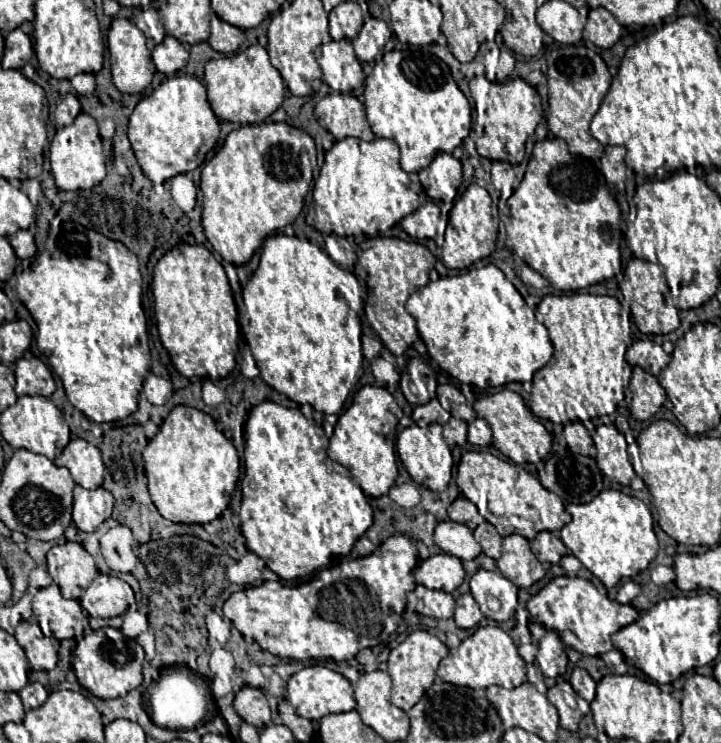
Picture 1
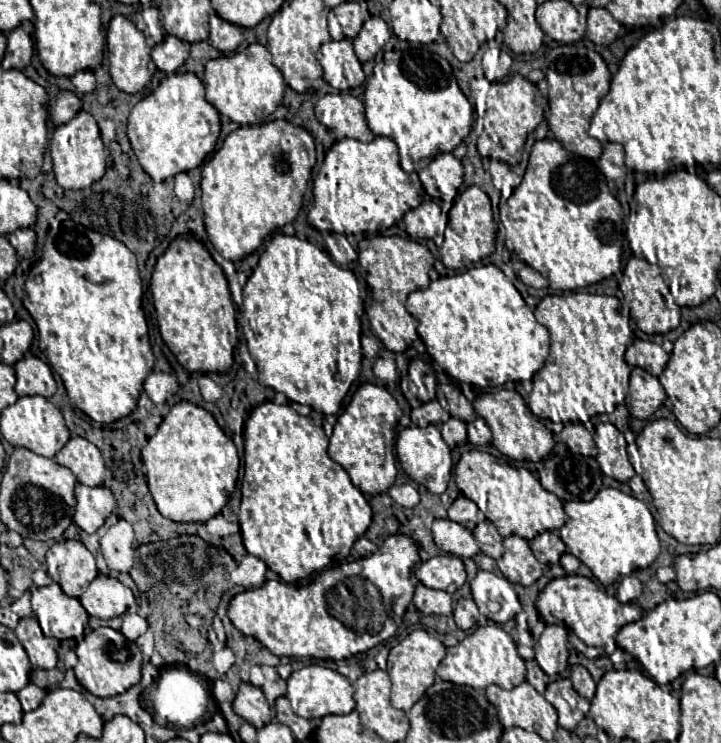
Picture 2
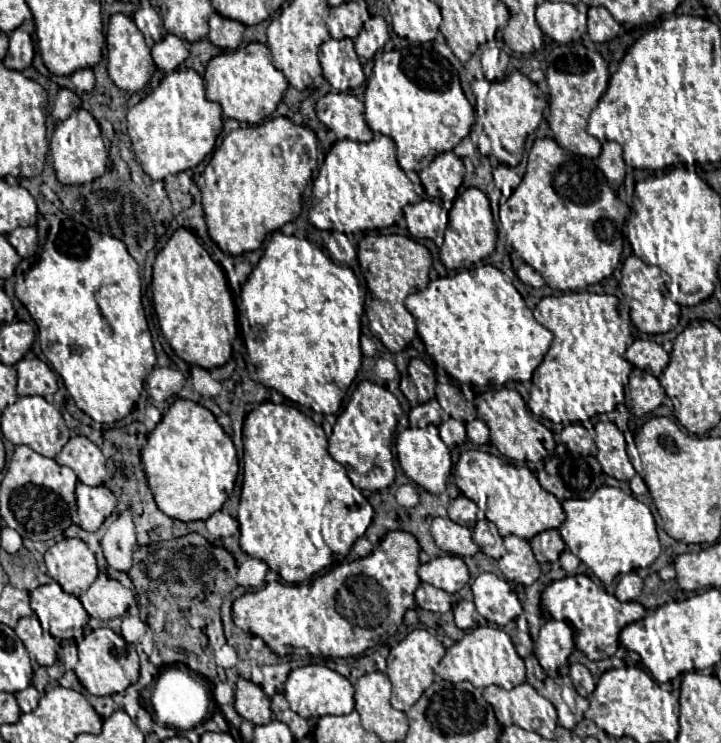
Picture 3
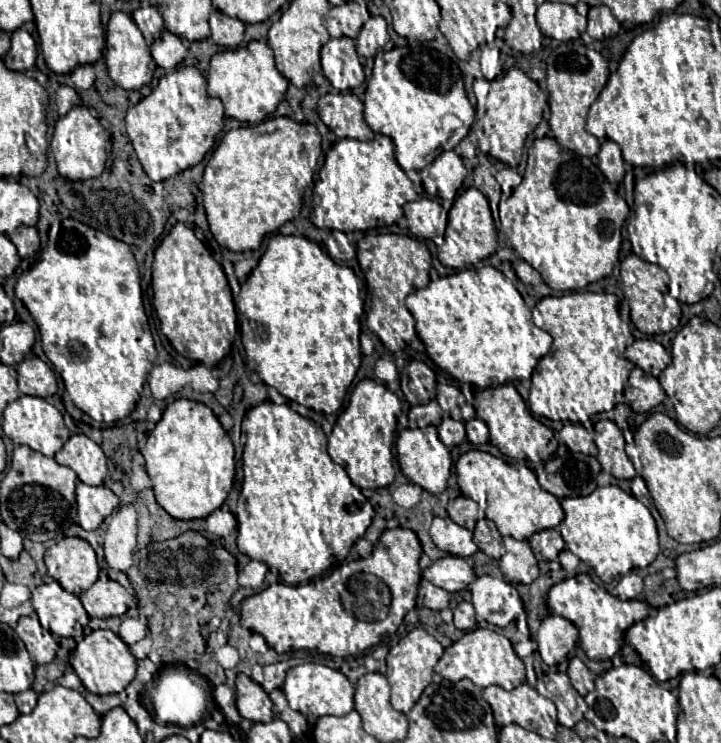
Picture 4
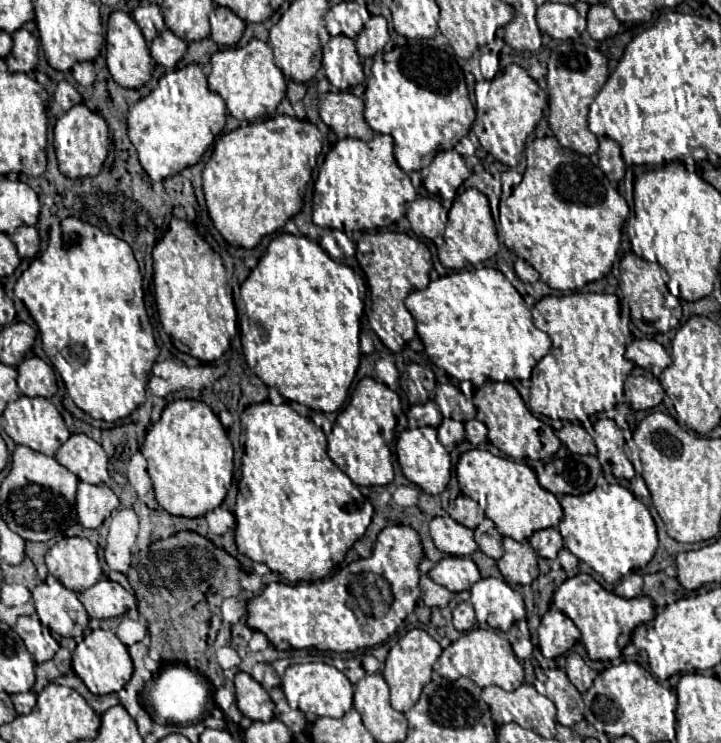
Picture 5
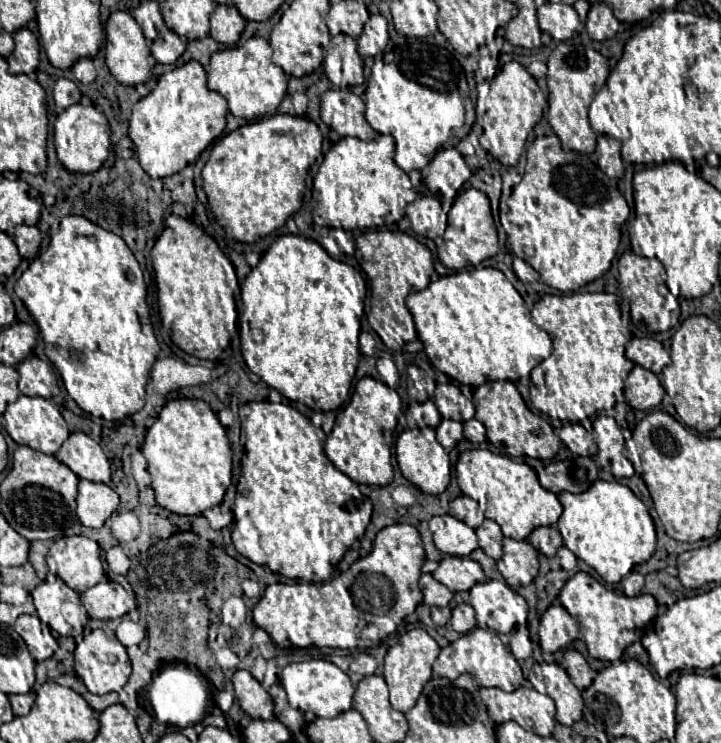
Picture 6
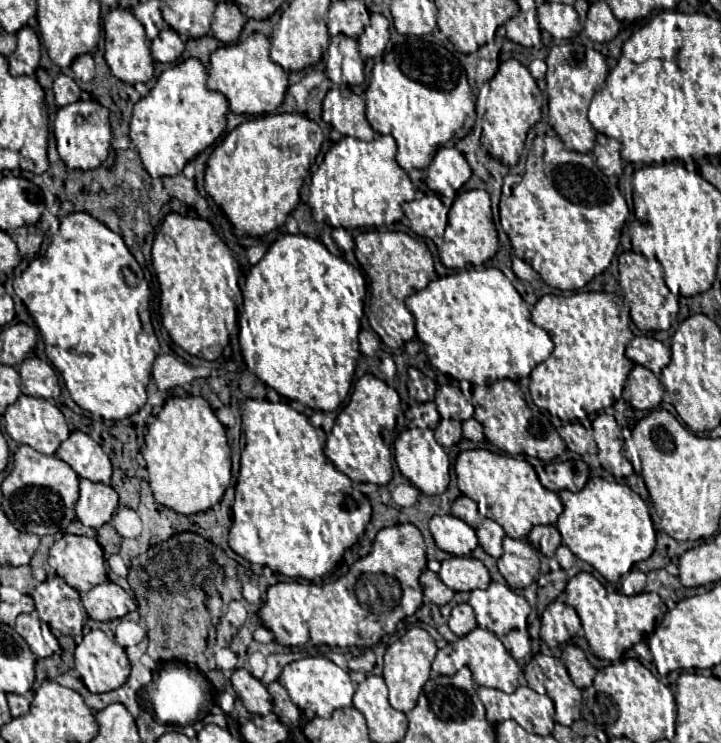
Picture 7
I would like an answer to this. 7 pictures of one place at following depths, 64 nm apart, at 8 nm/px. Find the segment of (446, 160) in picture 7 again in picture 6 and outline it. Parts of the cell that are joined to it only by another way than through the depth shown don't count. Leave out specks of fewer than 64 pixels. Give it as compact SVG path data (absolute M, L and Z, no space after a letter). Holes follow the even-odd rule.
M456 148L436 152L426 170L426 186L440 200L454 200L460 186L472 176L462 154Z

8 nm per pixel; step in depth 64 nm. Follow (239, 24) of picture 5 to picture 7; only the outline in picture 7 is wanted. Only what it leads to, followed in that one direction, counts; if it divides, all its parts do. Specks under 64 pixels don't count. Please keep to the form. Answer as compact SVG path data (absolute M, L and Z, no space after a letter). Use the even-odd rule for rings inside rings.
M220 2L216 6L216 14L214 14L214 22L212 22L214 38L218 38L224 44L238 42L238 36L244 28L246 20L248 18L238 10L238 6L234 2Z

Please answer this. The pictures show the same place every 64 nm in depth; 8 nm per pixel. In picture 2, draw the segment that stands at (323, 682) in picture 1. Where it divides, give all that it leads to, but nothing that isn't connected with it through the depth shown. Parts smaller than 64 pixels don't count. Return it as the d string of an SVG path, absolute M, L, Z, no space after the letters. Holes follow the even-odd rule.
M312 664L302 670L292 672L288 678L286 698L292 702L292 710L302 718L322 718L328 714L348 714L354 710L354 688L352 684L338 672Z

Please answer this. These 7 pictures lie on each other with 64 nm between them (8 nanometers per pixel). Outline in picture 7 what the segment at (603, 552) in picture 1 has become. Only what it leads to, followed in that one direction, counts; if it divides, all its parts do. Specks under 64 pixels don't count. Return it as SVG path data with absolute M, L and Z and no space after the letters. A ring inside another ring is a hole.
M590 478L580 492L564 490L564 492L558 492L558 496L564 504L564 512L556 520L556 528L562 534L562 544L568 546L574 556L594 566L606 580L618 582L622 574L630 572L634 564L650 558L650 554L654 552L656 534L654 534L650 510L646 502L636 492L630 490L630 486L618 484L618 482L606 482L604 478Z

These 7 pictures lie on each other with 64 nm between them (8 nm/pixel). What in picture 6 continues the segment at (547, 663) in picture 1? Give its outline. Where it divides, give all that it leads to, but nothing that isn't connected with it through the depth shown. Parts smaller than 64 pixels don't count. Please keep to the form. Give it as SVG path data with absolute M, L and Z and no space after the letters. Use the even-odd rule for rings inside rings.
M554 602L542 614L538 634L540 634L540 646L546 652L558 652L570 646L580 636L580 626L562 604Z

